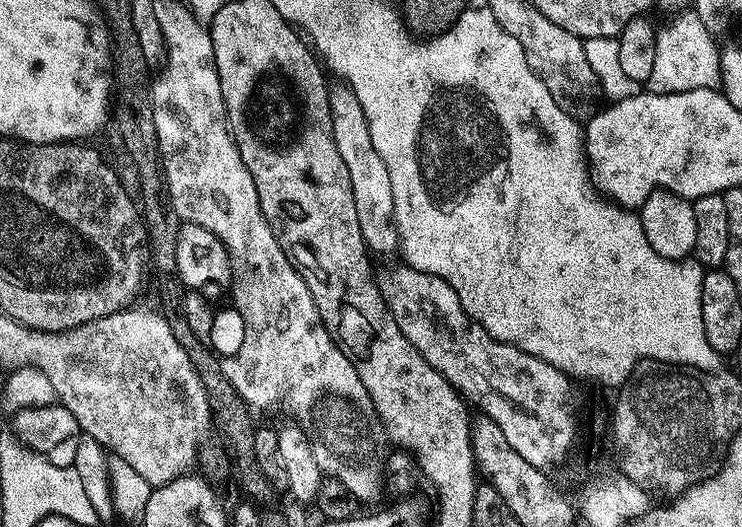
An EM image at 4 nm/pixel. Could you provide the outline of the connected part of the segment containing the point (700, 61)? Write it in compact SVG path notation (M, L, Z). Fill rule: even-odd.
M682 10L675 13L674 20L663 24L656 31L653 73L650 74L647 91L658 94L680 93L692 89L719 89L723 83L723 72L720 66L720 48L717 47L712 33L702 24L695 10Z

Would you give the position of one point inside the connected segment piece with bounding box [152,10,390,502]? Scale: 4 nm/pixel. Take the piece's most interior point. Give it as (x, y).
(287, 361)

